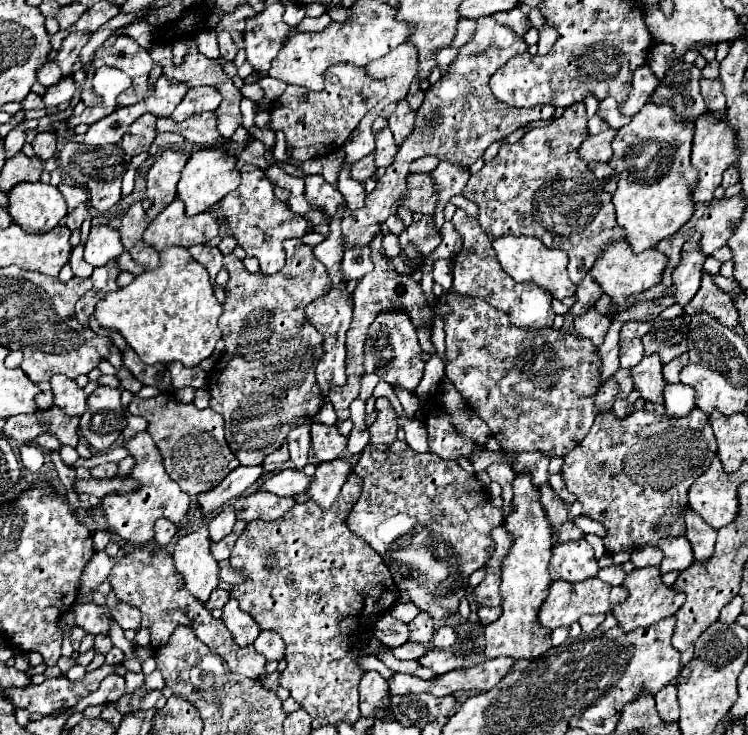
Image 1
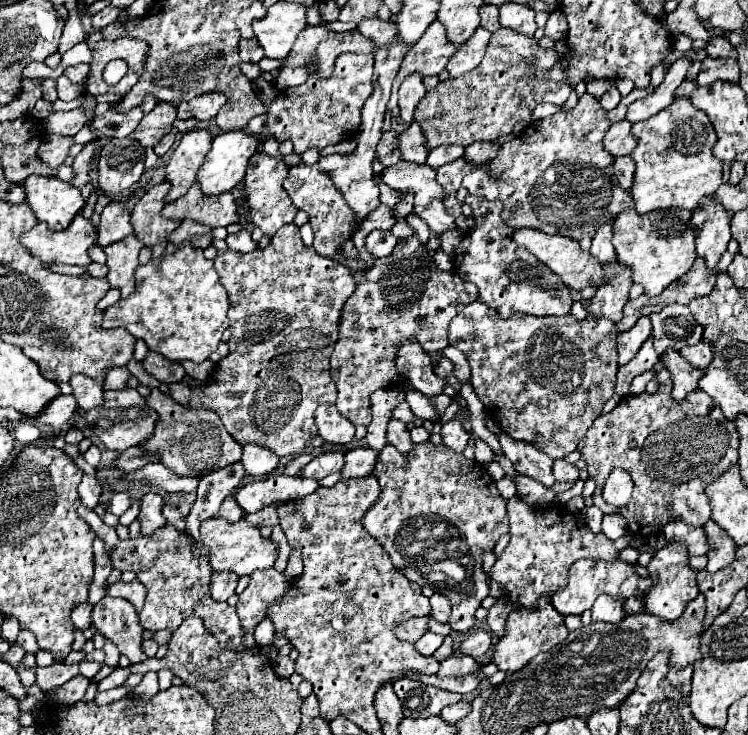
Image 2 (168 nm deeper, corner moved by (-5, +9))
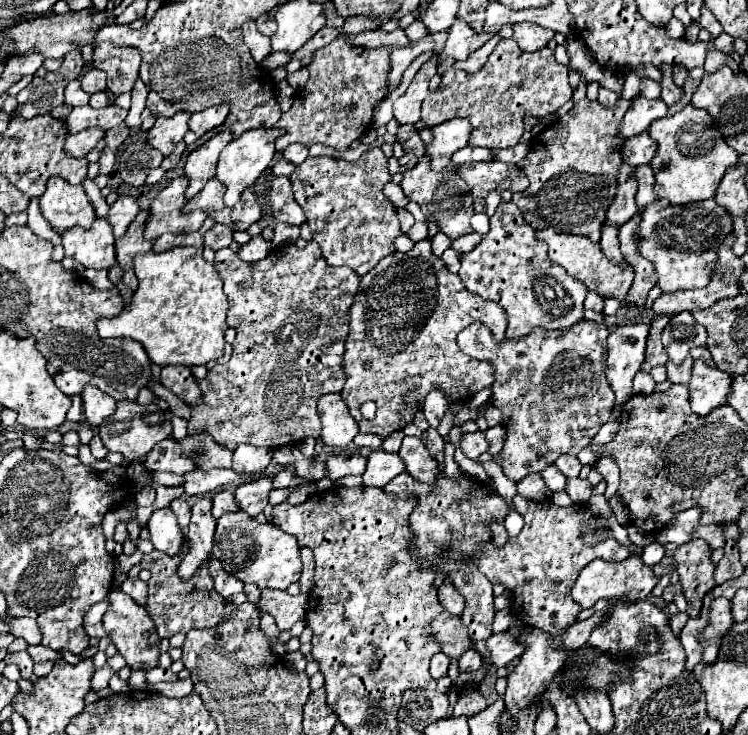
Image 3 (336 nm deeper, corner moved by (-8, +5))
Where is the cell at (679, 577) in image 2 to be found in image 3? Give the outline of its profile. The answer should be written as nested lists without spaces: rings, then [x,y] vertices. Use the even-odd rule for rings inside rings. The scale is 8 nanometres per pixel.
[[[702,539],[680,545],[674,551],[674,561],[680,573],[680,583],[684,587],[684,597],[688,601],[690,617],[700,615],[704,595],[716,587],[716,581],[714,581],[716,565],[710,561],[710,555],[712,555],[712,549]]]

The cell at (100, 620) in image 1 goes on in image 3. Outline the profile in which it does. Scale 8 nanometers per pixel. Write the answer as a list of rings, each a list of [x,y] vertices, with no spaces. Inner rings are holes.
[[[120,589],[110,591],[110,609],[104,615],[104,629],[106,635],[112,637],[112,643],[118,647],[120,655],[126,659],[130,669],[140,669],[140,671],[150,671],[158,667],[158,657],[160,657],[160,637],[156,633],[154,621],[148,617],[146,609],[138,603],[134,603],[126,593]]]

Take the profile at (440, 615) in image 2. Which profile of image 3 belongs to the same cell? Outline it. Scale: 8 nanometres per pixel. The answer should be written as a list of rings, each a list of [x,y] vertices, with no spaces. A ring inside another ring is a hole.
[[[444,581],[438,587],[438,599],[442,603],[442,607],[454,615],[460,615],[464,609],[464,597],[454,589],[452,581]]]

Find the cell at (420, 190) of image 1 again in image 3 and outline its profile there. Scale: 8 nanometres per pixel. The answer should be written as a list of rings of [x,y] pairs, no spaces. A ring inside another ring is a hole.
[[[484,161],[484,163],[464,163],[458,169],[458,175],[466,179],[470,185],[470,193],[474,199],[480,197],[480,209],[484,207],[484,197],[490,191],[512,191],[518,193],[528,189],[526,175],[518,169],[518,163],[500,163],[500,161]]]

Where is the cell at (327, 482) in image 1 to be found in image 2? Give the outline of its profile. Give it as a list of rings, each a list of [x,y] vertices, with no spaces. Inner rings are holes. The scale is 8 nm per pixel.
[[[355,447],[345,451],[345,465],[341,469],[341,479],[371,475],[377,455],[379,453],[375,449],[367,449],[367,447]]]

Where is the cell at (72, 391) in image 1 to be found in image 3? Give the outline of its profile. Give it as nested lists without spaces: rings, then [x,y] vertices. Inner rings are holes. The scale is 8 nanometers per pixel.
[[[86,385],[86,389],[82,391],[82,401],[84,401],[84,417],[94,427],[104,423],[116,411],[116,401],[94,385]]]

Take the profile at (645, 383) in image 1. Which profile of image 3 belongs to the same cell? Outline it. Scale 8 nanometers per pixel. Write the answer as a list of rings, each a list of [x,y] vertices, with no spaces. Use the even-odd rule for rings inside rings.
[[[696,359],[690,379],[690,405],[698,415],[708,415],[716,407],[726,405],[726,397],[730,395],[732,377],[720,369],[708,367],[704,361]]]

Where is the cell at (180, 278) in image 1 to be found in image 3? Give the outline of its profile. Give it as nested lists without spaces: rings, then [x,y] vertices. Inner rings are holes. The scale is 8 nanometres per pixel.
[[[174,247],[164,253],[140,253],[134,257],[134,269],[138,277],[138,289],[132,297],[132,303],[122,309],[120,315],[112,319],[98,319],[100,337],[130,337],[144,345],[148,357],[156,365],[206,365],[212,359],[220,359],[224,351],[224,331],[228,301],[222,291],[222,279],[218,277],[212,263],[202,257],[202,249],[196,247]]]

